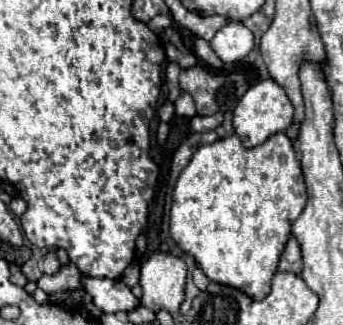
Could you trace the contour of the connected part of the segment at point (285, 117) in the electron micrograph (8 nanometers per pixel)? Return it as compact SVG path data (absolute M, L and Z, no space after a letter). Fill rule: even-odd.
M273 79L253 83L233 111L233 131L235 135L239 135L239 139L247 149L261 145L267 137L279 131L285 131L291 125L291 121L293 121L293 105L283 87L277 85Z

